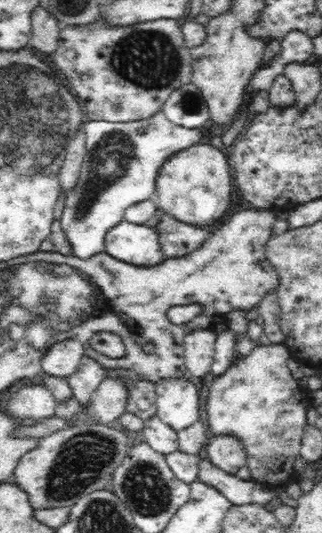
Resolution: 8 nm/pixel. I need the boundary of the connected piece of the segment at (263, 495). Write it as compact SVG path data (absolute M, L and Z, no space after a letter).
M205 454L201 455L198 479L217 489L233 505L259 503L266 505L278 497L275 488L251 480L242 480L212 465Z

